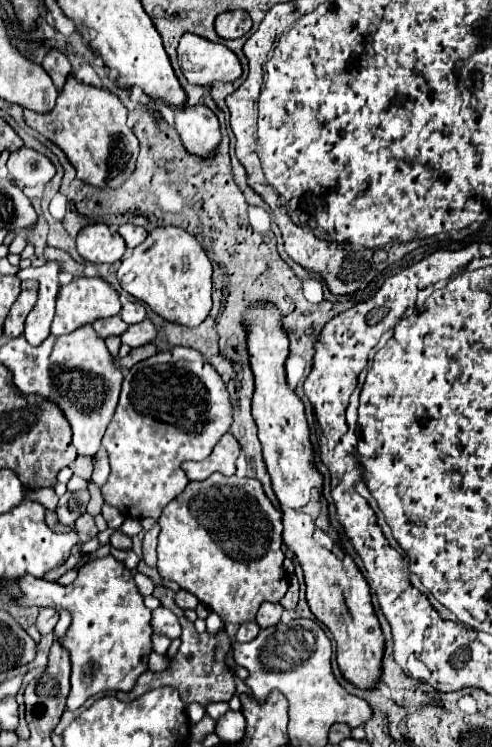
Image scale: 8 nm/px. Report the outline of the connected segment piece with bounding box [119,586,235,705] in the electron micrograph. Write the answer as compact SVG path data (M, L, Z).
M155 586L153 595L159 597L161 605L170 609L177 615L181 627L183 627L183 633L181 633L181 647L177 651L177 655L171 659L169 663L169 669L161 671L161 673L155 673L155 671L145 671L141 677L139 677L139 689L137 691L129 691L129 693L119 693L119 699L123 701L131 701L133 697L137 695L143 695L147 693L149 689L155 689L157 685L171 685L171 687L177 687L179 693L183 695L183 701L185 703L201 703L201 705L207 705L211 701L229 701L233 695L235 695L235 681L233 681L233 673L229 671L227 663L225 663L225 655L229 653L231 649L231 639L227 637L225 629L219 629L217 635L211 635L209 631L205 633L197 633L193 623L187 621L187 617L183 615L183 609L179 609L174 602L175 593L170 589L164 589L163 586Z

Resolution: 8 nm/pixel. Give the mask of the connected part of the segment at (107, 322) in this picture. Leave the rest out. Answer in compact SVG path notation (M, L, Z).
M105 317L105 319L97 319L93 323L93 329L97 331L97 335L101 339L107 339L109 335L121 335L123 331L127 331L127 323L123 323L123 319L115 317Z

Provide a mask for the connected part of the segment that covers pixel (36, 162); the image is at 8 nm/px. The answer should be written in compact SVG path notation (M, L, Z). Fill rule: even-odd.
M21 147L13 151L7 161L9 179L13 179L21 189L49 183L55 177L55 165L39 151L31 147Z

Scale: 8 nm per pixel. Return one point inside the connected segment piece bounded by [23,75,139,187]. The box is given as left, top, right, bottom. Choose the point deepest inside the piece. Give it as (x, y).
(89, 123)

